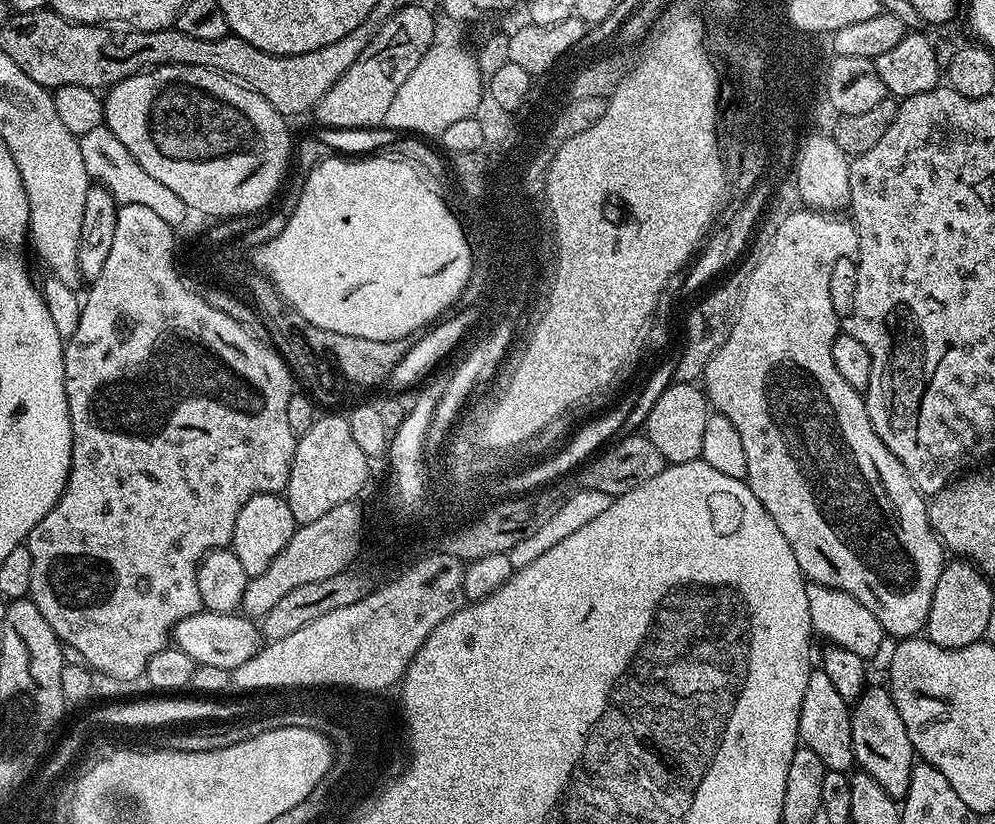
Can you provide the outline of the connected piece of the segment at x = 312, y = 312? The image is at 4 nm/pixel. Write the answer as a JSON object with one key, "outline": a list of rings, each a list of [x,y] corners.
{"outline":[[[336,154],[321,160],[311,172],[307,173],[297,208],[291,214],[290,220],[286,222],[285,229],[264,247],[256,248],[254,255],[256,255],[257,264],[255,267],[262,270],[285,302],[298,314],[302,314],[302,318],[308,324],[334,334],[377,340],[379,344],[387,345],[388,340],[400,340],[404,335],[410,335],[411,328],[427,329],[431,318],[436,316],[436,311],[444,308],[446,302],[457,299],[462,278],[468,276],[468,252],[462,250],[458,229],[455,228],[451,218],[446,218],[444,204],[425,197],[411,173],[404,170],[400,164],[388,164],[384,159],[385,157],[380,154],[369,154],[363,158],[345,158],[343,155]]]}

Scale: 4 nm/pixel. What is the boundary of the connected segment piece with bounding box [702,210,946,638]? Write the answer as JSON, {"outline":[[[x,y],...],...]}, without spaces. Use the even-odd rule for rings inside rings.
{"outline":[[[815,210],[799,211],[782,217],[780,225],[773,230],[768,249],[763,249],[760,261],[754,266],[746,282],[740,299],[740,308],[736,312],[735,320],[732,321],[732,329],[726,342],[708,359],[702,377],[702,387],[705,396],[708,397],[709,405],[719,415],[730,418],[738,434],[742,434],[742,446],[746,449],[748,471],[746,483],[750,486],[750,490],[754,490],[754,498],[758,498],[758,502],[766,506],[766,514],[774,518],[778,530],[782,530],[782,538],[786,538],[790,550],[794,550],[794,558],[798,558],[798,566],[804,577],[811,582],[844,591],[850,594],[851,598],[856,598],[862,606],[866,606],[866,610],[870,610],[870,614],[874,614],[874,618],[878,618],[878,622],[889,637],[916,638],[925,631],[931,599],[934,598],[935,587],[946,565],[946,549],[936,536],[936,531],[930,526],[928,500],[924,493],[914,486],[902,462],[898,462],[898,458],[894,458],[894,454],[886,450],[882,438],[874,434],[874,426],[868,417],[862,393],[854,390],[854,386],[848,385],[834,366],[834,338],[841,331],[842,324],[838,316],[836,320],[836,304],[832,301],[832,271],[835,270],[839,260],[849,260],[849,262],[856,260],[858,254],[856,226],[851,219],[839,220],[841,217],[836,214],[825,214]]]}

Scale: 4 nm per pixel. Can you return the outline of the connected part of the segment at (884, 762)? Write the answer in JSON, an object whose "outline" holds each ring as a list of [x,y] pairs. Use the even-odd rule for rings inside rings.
{"outline":[[[865,687],[864,693],[857,698],[850,708],[852,714],[852,741],[854,742],[854,758],[859,771],[870,774],[886,794],[896,801],[903,801],[910,790],[910,774],[912,765],[918,757],[912,749],[910,734],[906,734],[906,726],[902,723],[902,714],[898,714],[898,706],[894,706],[894,698],[887,687]]]}

